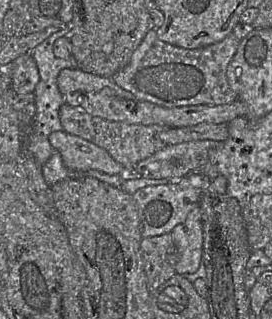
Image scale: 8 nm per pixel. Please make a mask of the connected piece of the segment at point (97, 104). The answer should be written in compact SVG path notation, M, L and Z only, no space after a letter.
M77 68L61 70L57 85L66 104L79 108L92 116L128 124L158 125L168 129L191 127L199 124L228 124L237 117L247 116L247 106L241 100L223 105L166 108L137 99L132 93L114 83L112 78L86 73Z

